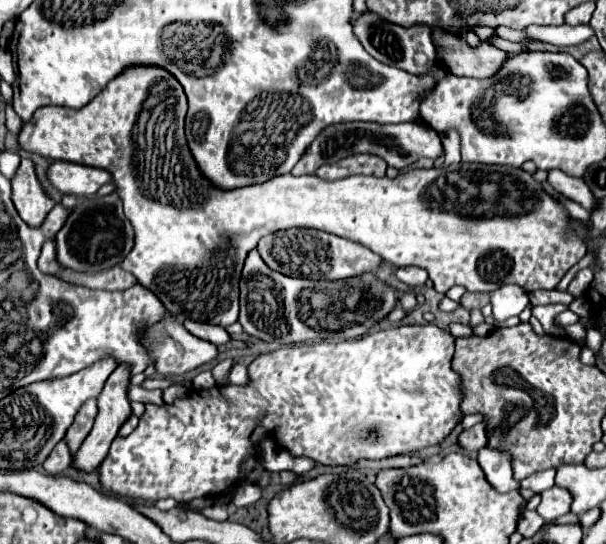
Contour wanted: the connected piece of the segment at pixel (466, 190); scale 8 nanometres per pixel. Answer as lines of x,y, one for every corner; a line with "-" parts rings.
131,67
125,73
121,73
119,77
115,77
115,81
111,81
107,85
107,89
103,93
99,93
99,97
95,97
83,109
69,109
69,107
43,107
43,109
39,109
33,115
33,119
23,125
23,129
17,137
19,145
31,153
39,153
39,155
49,157
49,159
61,159
61,161
81,163
81,165
89,165
89,167
99,167
99,169
107,169
111,173
111,179
115,183
115,191
123,201
123,211
125,211
127,219
133,221
133,227
135,227
135,247
125,257
121,267
125,267
129,273
133,273
137,277
137,281
141,285
145,285
145,289
151,289
159,297
159,301
163,301
165,309
169,313
175,313
181,321
183,319
195,319
195,321
213,323
213,325
221,325
221,327
235,323
239,317
239,279
241,279
241,269
243,269
243,261
247,259
247,253
257,247
257,243
263,235
275,233
281,229
289,229
289,227
309,227
309,229
319,229
319,231
327,231
327,233
351,239
351,241
361,243
367,249
375,251
381,259
385,259
387,263
391,263
395,267
401,267
401,265
421,267
429,273
429,277
435,285
435,291
439,291
439,293
447,293
453,285
463,285
471,293
493,293
499,287
509,285
509,283
523,287
527,293
537,291
537,289
555,289
557,283
563,279
563,275
575,263
579,263
587,253
587,245
585,245
583,237
579,237
579,233
575,229
571,229
569,215
567,215
565,207
561,205
561,201
557,197
549,195
543,189
543,185
531,177
531,173
525,173
523,169
515,169
515,167
503,167
503,165
467,167
469,171
465,169
463,175
457,175
457,179
451,179
451,183
445,187
443,185
439,187
440,168
433,167
433,169
411,169
411,171
401,173
397,179
353,175
353,177
345,177
339,181
325,181
325,179
319,179
315,175
303,175
303,177
279,175
279,177
273,177
271,181
267,181
263,185
249,185
249,187
239,187
239,189
229,189
229,191
217,189
199,173
199,167
195,165
195,159
191,157
191,151
189,151
189,145
185,139
185,129
183,129
185,113
187,113
187,97
185,97
183,87
179,85
179,81
173,75
169,75
165,69
159,69
159,67

